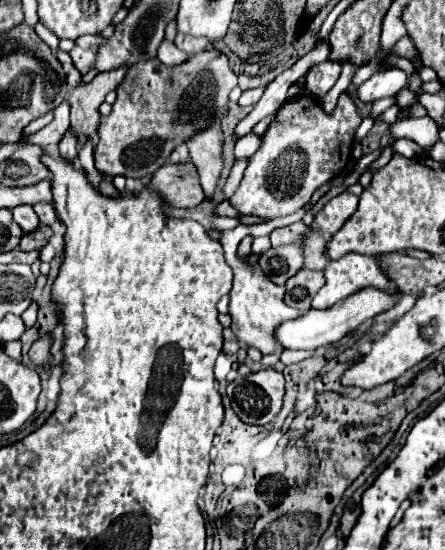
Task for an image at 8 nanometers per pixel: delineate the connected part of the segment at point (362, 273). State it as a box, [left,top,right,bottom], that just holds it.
[313,252,399,308]

